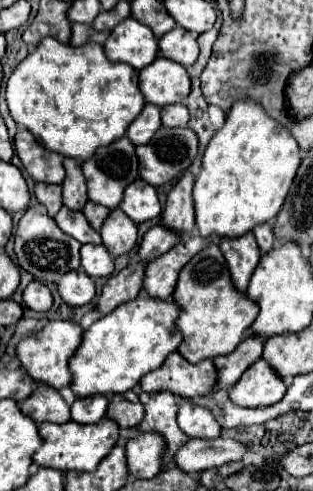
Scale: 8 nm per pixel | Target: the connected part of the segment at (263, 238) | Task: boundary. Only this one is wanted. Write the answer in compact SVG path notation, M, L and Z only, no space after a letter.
M263 223L263 225L255 227L253 235L255 235L255 239L257 239L257 245L259 245L259 249L261 249L261 255L267 255L267 253L275 247L275 237L273 237L271 225Z

